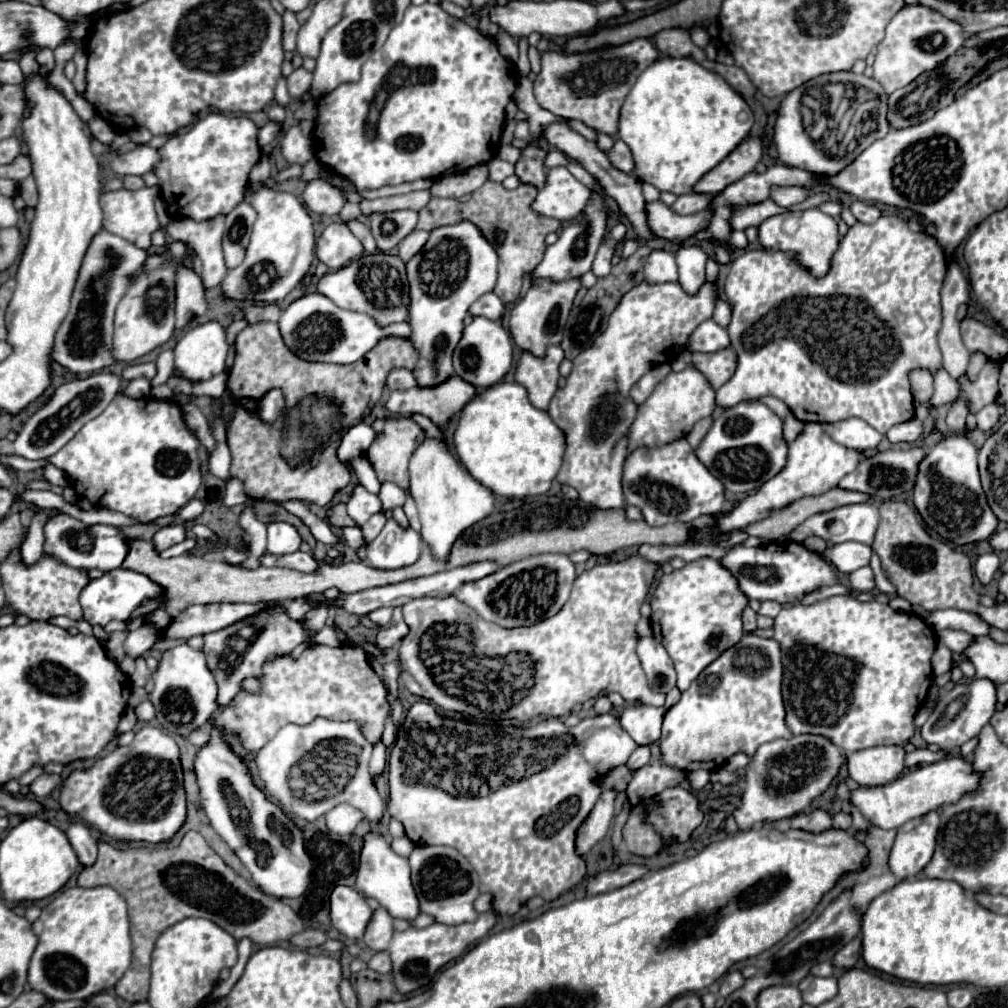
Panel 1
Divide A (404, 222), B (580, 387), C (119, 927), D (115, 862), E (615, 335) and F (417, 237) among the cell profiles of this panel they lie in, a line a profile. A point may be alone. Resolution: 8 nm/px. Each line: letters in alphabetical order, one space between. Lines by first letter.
A
B E
C
D
F

